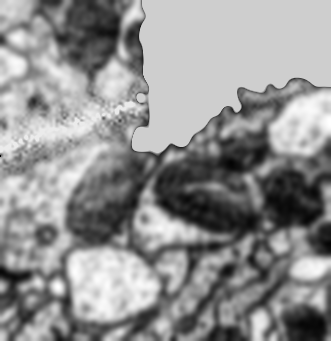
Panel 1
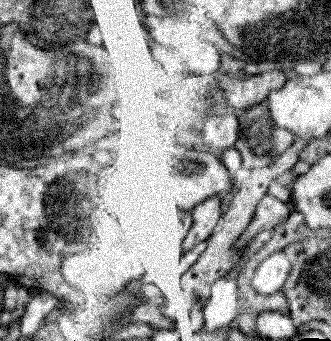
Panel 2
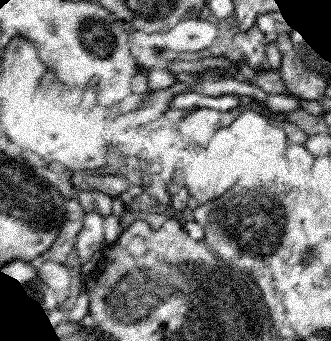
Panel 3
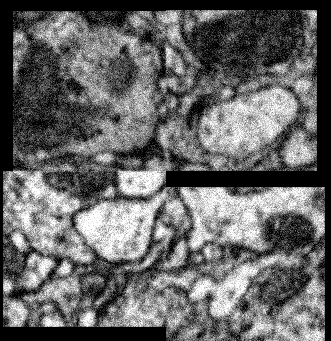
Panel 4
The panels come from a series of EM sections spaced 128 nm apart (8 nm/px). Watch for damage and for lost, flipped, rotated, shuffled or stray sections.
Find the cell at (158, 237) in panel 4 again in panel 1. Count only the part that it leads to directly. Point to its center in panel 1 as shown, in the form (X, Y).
(173, 266)

